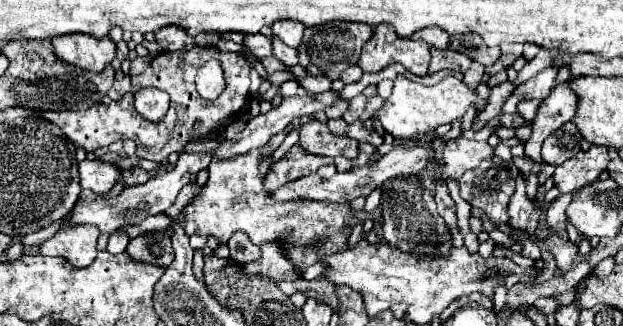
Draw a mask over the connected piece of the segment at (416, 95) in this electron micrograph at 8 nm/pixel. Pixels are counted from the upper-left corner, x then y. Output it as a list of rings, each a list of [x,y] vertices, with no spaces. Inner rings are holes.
[[[396,76],[390,98],[378,112],[374,112],[374,118],[380,120],[384,132],[392,134],[394,138],[410,140],[420,132],[436,130],[440,124],[450,124],[456,118],[462,118],[470,106],[480,110],[482,106],[486,106],[486,100],[482,100],[478,92],[472,92],[468,86],[464,86],[464,82],[456,78],[444,78],[434,86],[424,86],[408,80],[406,76]]]

